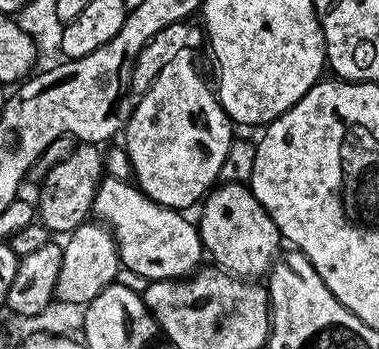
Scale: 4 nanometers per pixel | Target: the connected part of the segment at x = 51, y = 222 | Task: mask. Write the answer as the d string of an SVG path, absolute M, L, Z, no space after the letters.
M77 142L75 146L76 148L65 159L58 160L52 168L49 166L45 170L44 179L38 184L40 190L38 219L52 233L56 231L71 233L77 227L89 222L96 190L106 174L105 152L97 144Z

